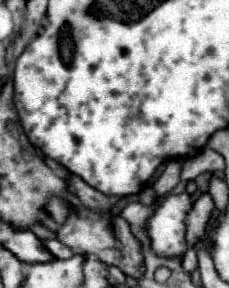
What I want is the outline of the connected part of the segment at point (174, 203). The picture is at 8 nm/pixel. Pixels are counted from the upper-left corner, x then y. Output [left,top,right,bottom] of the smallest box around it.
[148,193,192,255]

